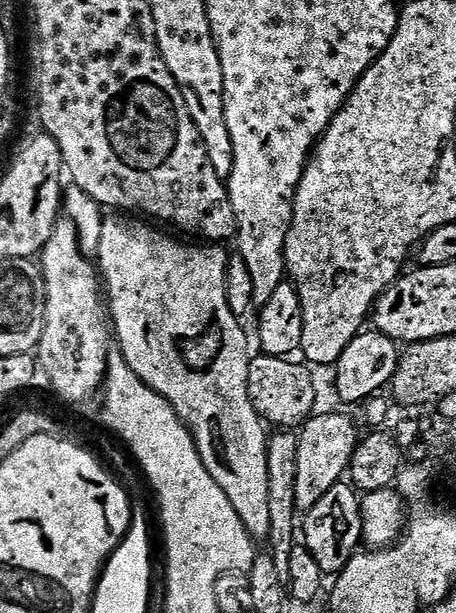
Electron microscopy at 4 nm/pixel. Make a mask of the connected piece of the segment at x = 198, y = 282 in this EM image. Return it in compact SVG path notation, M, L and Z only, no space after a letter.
M116 214L113 220L105 219L101 223L102 238L97 252L98 266L102 271L102 278L106 287L106 300L110 305L110 324L114 329L114 336L120 339L119 353L127 361L128 365L140 378L144 384L150 386L160 396L165 396L170 402L170 406L178 414L178 418L188 427L188 433L192 436L192 441L196 443L198 454L214 482L230 498L230 506L242 518L242 526L253 538L253 541L267 541L270 534L270 478L268 477L268 444L269 433L264 433L266 424L256 412L255 406L247 394L247 374L250 353L248 354L248 336L244 333L241 321L230 310L230 303L227 301L227 266L230 259L229 253L224 253L220 246L204 246L208 248L195 248L192 244L179 244L172 236L167 236L159 227L145 222L140 218L129 218L124 214Z

